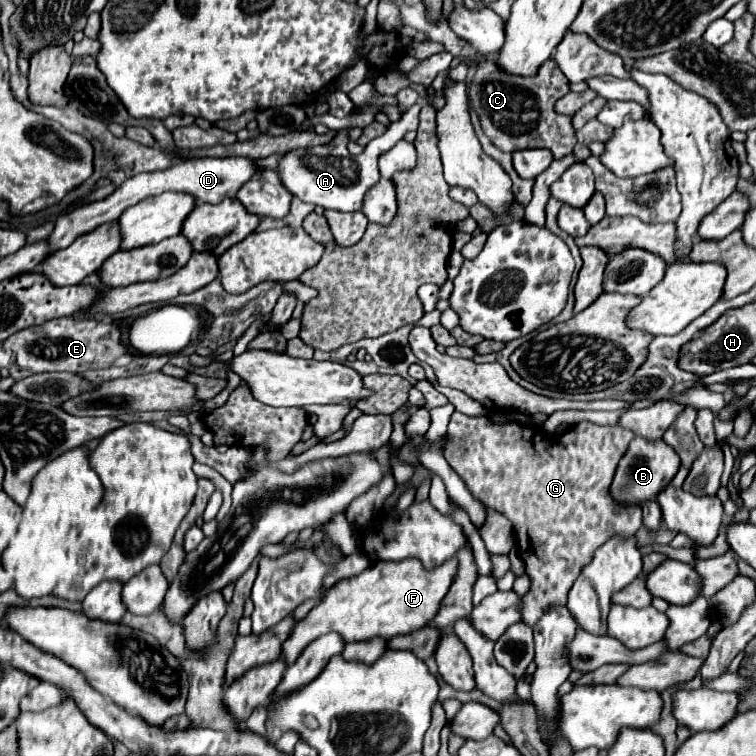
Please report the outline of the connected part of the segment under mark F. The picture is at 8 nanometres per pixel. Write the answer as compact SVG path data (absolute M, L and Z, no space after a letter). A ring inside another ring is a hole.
M419 559L403 561L377 561L363 573L337 581L301 621L297 621L291 637L283 643L281 659L291 665L299 653L317 637L331 631L339 633L347 643L367 641L373 637L391 639L395 635L413 633L433 621L437 615L445 593L449 591L453 579L457 577L457 559L449 559L433 571L421 567Z

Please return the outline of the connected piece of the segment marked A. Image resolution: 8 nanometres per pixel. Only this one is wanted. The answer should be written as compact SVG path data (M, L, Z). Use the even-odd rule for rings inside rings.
M419 103L409 107L407 113L403 113L403 117L397 123L391 123L391 127L381 137L373 139L361 155L351 155L347 151L347 143L349 143L347 131L341 131L329 145L287 151L279 159L279 165L277 165L277 173L279 173L281 183L285 183L285 189L293 197L299 197L305 203L313 203L313 205L319 205L325 209L335 209L335 211L359 211L361 203L363 203L363 195L379 181L377 157L381 153L389 151L397 141L401 141L407 131L417 129L419 111L421 111ZM349 171L353 171L353 175L349 175Z

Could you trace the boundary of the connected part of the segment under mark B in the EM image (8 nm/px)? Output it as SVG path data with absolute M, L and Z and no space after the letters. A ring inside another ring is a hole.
M635 437L631 443L629 443L629 449L625 453L625 457L621 459L619 467L617 467L617 473L615 473L615 479L611 483L611 495L613 499L621 501L621 503L627 503L627 505L639 505L643 501L649 501L649 499L655 499L657 493L671 483L671 479L675 477L677 469L679 469L679 459L677 459L677 453L667 445L667 443L649 443L649 439L641 439L641 437Z

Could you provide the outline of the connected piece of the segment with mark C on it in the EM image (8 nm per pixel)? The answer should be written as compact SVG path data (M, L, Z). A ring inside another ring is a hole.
M487 59L481 63L475 81L471 83L471 101L473 109L481 119L485 135L501 151L519 151L545 147L553 153L555 159L569 155L577 143L575 129L571 127L569 115L555 113L555 101L569 93L569 81L561 75L561 69L553 59L547 59L535 77L517 77L501 71L495 61Z

